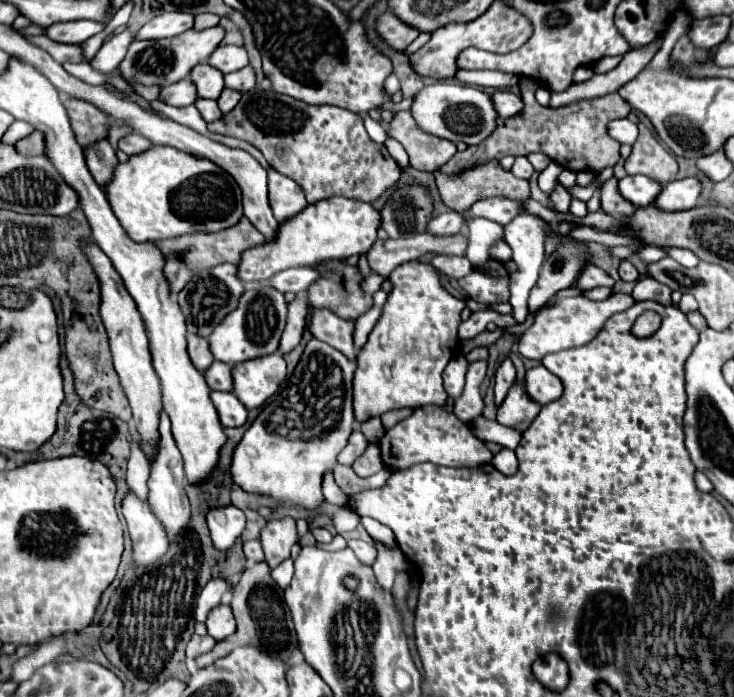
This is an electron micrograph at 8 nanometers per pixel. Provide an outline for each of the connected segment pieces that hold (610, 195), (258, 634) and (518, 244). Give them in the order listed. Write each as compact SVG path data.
M611 178L601 188L601 210L607 212L609 216L615 216L615 218L627 218L637 208L631 202L627 202L627 200L623 200L619 196L619 192L617 192L617 180Z
M257 562L249 568L245 568L239 584L233 588L231 608L233 608L233 614L237 620L237 632L225 640L217 642L209 654L201 654L197 658L199 666L209 666L217 658L227 656L231 650L235 650L237 646L245 646L245 644L251 644L251 646L257 646L263 650L275 650L279 658L289 660L291 652L297 648L297 634L293 628L291 612L289 612L287 604L283 602L283 590L279 590L279 586L275 586L275 582L271 578L271 568L267 566L267 562Z
M517 214L515 220L511 220L505 226L505 242L511 246L513 250L513 260L517 262L519 270L515 274L511 274L511 306L513 306L513 318L517 320L517 324L525 322L527 316L527 294L531 292L531 286L535 286L537 278L539 278L539 270L543 264L543 250L545 250L545 236L541 230L543 224L539 224L537 218L533 218L531 214Z

